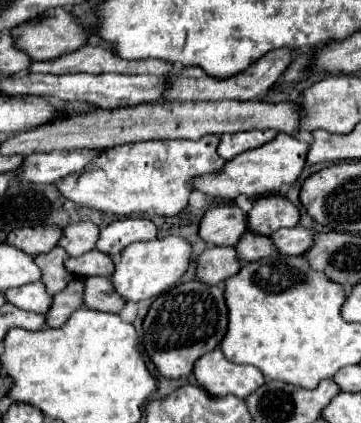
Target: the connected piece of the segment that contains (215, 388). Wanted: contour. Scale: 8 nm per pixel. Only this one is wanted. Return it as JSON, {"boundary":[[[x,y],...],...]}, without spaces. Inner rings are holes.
{"boundary":[[[219,348],[199,358],[199,362],[195,362],[193,374],[199,386],[211,396],[235,394],[239,398],[247,398],[265,382],[259,368],[227,362],[225,354]]]}

